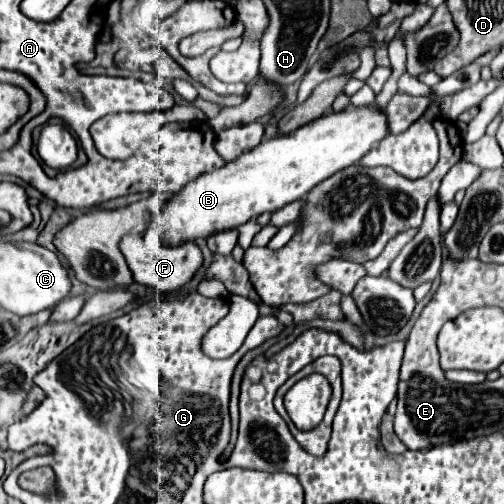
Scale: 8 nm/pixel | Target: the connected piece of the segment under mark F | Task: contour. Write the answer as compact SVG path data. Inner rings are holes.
M144 234L124 236L120 242L120 250L126 256L134 281L152 287L160 293L180 290L184 284L188 284L194 278L194 274L200 270L204 262L202 252L194 242L180 244L176 248L164 248L160 240L146 240Z

